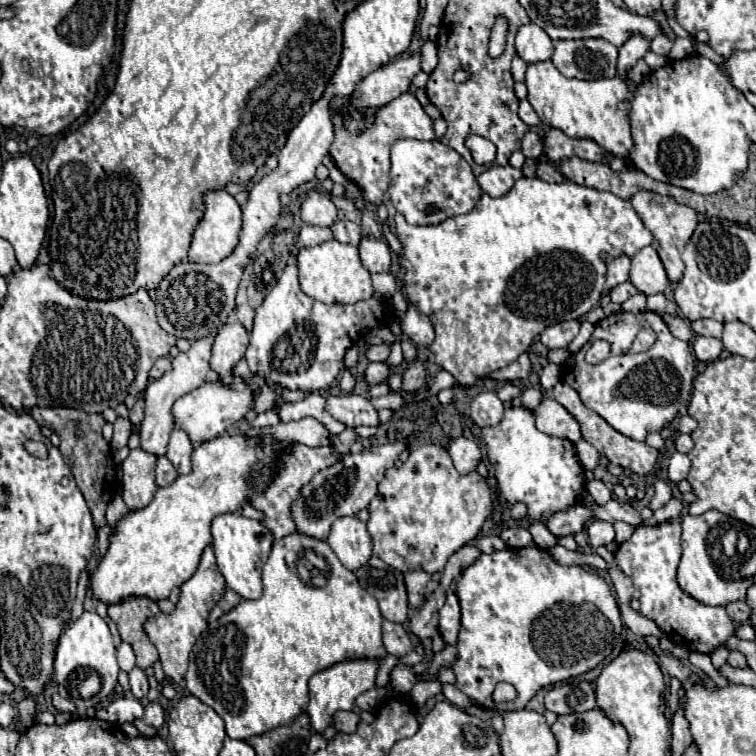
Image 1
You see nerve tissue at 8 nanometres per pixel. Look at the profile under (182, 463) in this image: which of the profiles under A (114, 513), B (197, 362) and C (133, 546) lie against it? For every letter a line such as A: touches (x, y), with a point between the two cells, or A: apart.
A: apart
B: touches (169, 439)
C: touches (190, 463)

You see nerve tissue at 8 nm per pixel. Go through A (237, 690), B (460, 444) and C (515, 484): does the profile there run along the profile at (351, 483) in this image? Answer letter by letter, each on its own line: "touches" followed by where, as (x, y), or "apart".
A: touches (311, 536)
B: apart
C: apart

